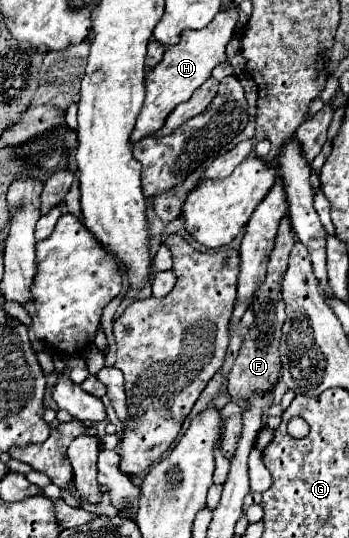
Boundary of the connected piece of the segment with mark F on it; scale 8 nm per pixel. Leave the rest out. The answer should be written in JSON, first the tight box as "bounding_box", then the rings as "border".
{"bounding_box":[229,215,295,401],"border":[[[285,215],[281,219],[275,249],[273,249],[269,265],[267,265],[267,277],[261,283],[261,287],[257,289],[257,295],[253,295],[253,303],[249,307],[255,313],[255,323],[247,331],[243,345],[239,349],[239,355],[237,355],[233,369],[229,373],[229,395],[235,399],[245,401],[245,395],[249,395],[249,391],[271,391],[279,379],[279,371],[281,371],[279,341],[281,341],[281,327],[285,321],[285,303],[281,299],[281,279],[283,279],[285,269],[287,269],[289,251],[293,245],[295,245],[293,229],[289,223],[289,215]]]}

